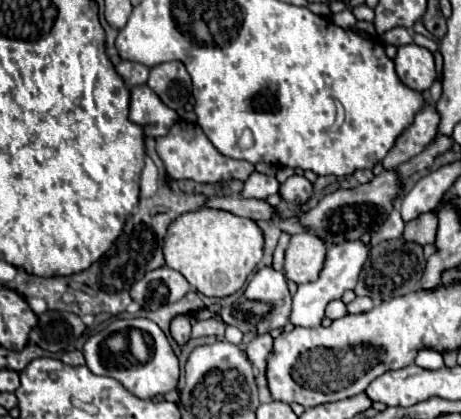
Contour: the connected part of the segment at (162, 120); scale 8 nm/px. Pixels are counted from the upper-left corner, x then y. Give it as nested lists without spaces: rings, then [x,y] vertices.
[[[141,84],[131,88],[129,120],[143,126],[147,136],[159,138],[169,132],[169,128],[179,120],[179,116],[175,110],[167,108],[147,84]]]

